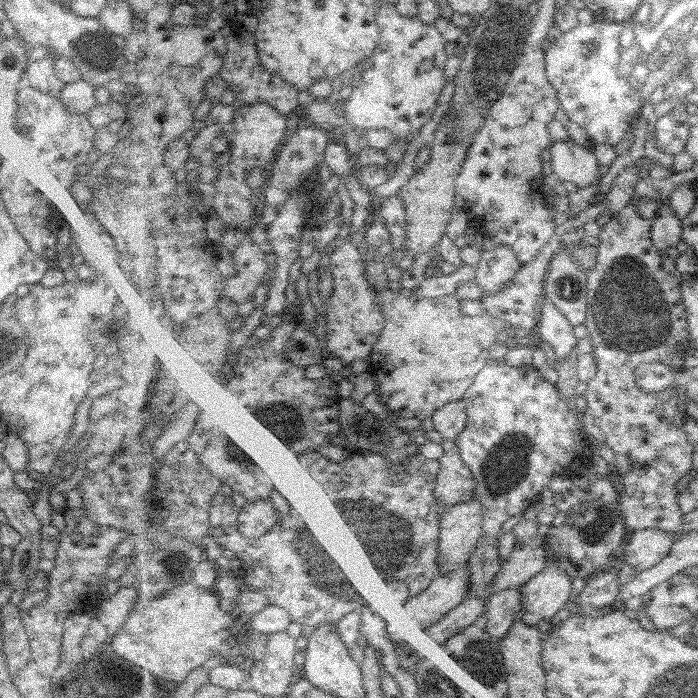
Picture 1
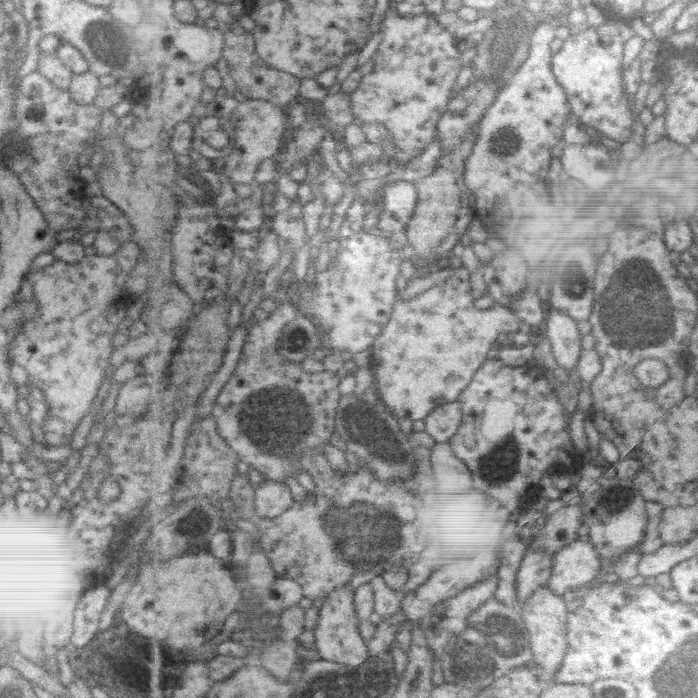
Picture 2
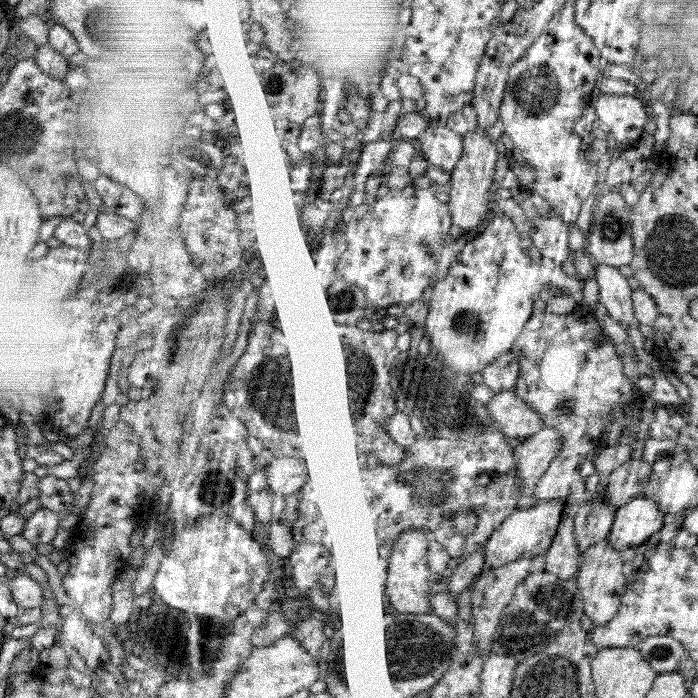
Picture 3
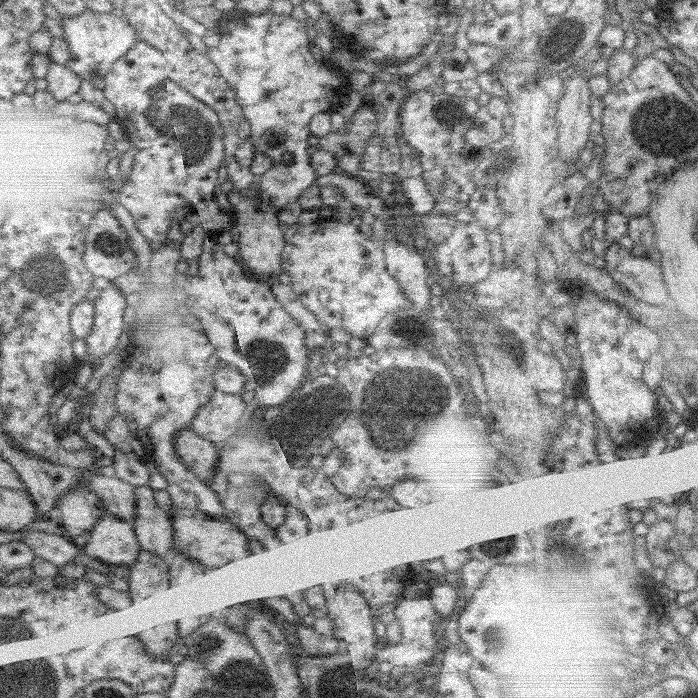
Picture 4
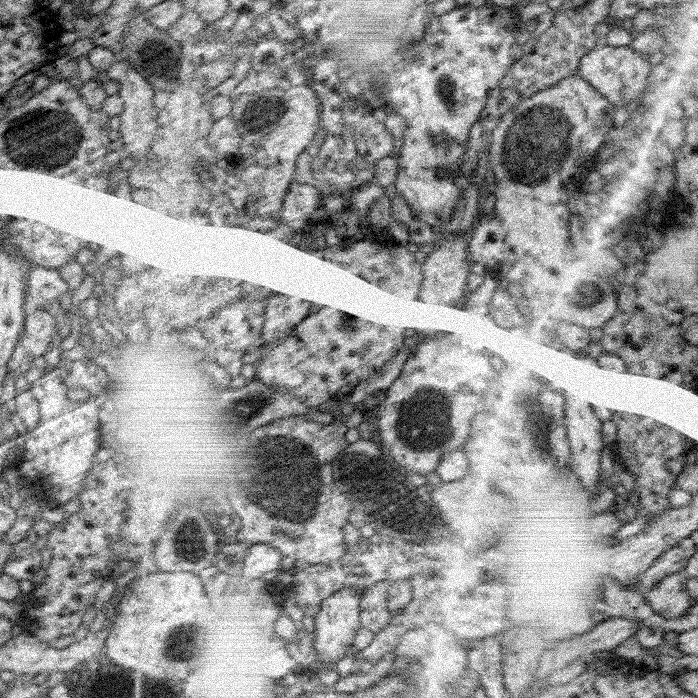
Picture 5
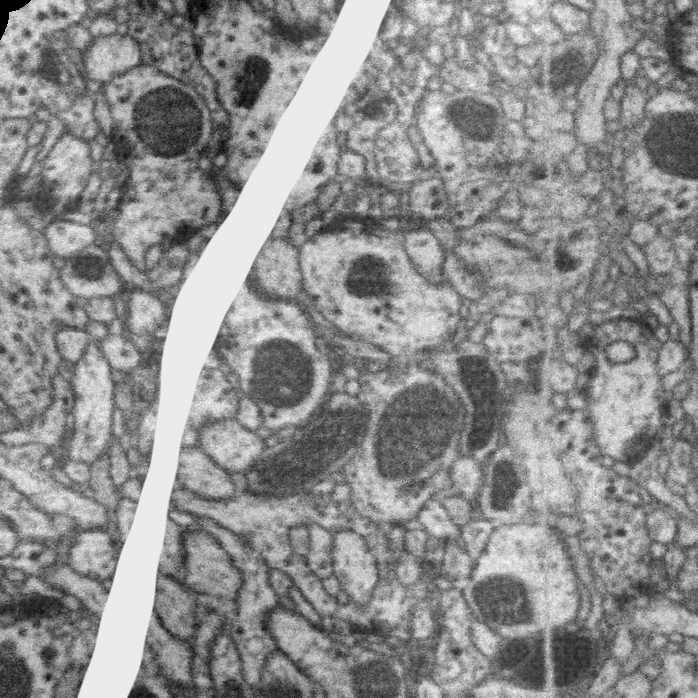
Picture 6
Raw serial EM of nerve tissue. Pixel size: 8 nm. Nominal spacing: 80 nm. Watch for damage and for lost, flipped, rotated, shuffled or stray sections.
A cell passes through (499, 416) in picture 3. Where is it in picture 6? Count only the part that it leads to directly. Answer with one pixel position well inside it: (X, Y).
(225, 443)

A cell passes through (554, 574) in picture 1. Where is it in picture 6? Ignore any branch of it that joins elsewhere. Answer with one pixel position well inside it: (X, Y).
(91, 554)

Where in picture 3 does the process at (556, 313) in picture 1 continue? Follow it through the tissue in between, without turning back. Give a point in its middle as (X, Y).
(616, 293)

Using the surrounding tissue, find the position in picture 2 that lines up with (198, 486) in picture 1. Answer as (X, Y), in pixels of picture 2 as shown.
(217, 456)

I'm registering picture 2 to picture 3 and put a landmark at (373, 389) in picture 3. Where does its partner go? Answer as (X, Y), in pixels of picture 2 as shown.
(316, 431)

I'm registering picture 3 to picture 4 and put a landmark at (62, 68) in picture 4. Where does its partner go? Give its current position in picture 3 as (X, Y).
(642, 41)

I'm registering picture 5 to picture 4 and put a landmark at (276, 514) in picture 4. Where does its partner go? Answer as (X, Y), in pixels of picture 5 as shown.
(388, 608)

